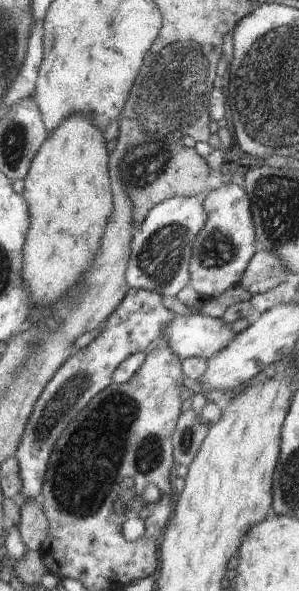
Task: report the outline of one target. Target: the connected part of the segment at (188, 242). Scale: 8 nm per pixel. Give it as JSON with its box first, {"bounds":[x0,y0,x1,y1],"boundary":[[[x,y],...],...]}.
{"bounds":[126,196,205,297],"boundary":[[[175,196],[173,199],[169,198],[154,205],[140,225],[135,224],[132,229],[132,244],[126,265],[128,286],[135,289],[148,289],[160,293],[163,297],[167,297],[167,295],[179,296],[184,288],[190,287],[188,263],[192,256],[192,243],[204,226],[205,220],[204,207],[197,197]]]}

